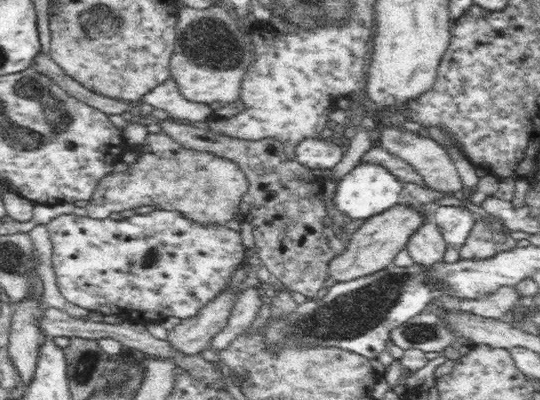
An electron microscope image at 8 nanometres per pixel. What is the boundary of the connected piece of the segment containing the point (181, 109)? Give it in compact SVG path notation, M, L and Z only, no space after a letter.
M170 77L153 89L149 94L140 98L140 103L149 103L157 109L165 109L170 119L184 121L189 119L192 123L202 124L207 117L212 115L209 104L188 101L179 92L176 82Z

